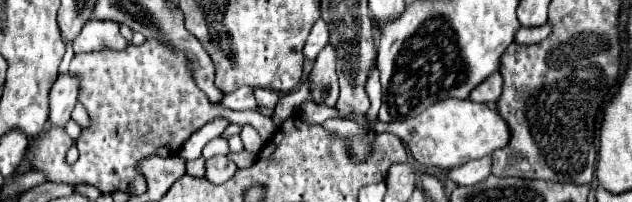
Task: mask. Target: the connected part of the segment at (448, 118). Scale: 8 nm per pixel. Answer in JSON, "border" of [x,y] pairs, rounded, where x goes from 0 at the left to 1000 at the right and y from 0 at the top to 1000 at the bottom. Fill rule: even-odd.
{"border":[[[704,490],[679,530],[672,559],[638,589],[628,609],[603,609],[597,594],[587,614],[597,658],[619,653],[634,678],[650,767],[676,827],[720,827],[733,817],[745,787],[758,787],[777,767],[780,748],[799,728],[805,708],[805,619],[793,589],[793,569],[774,540],[764,510],[748,510],[742,490]]]}

